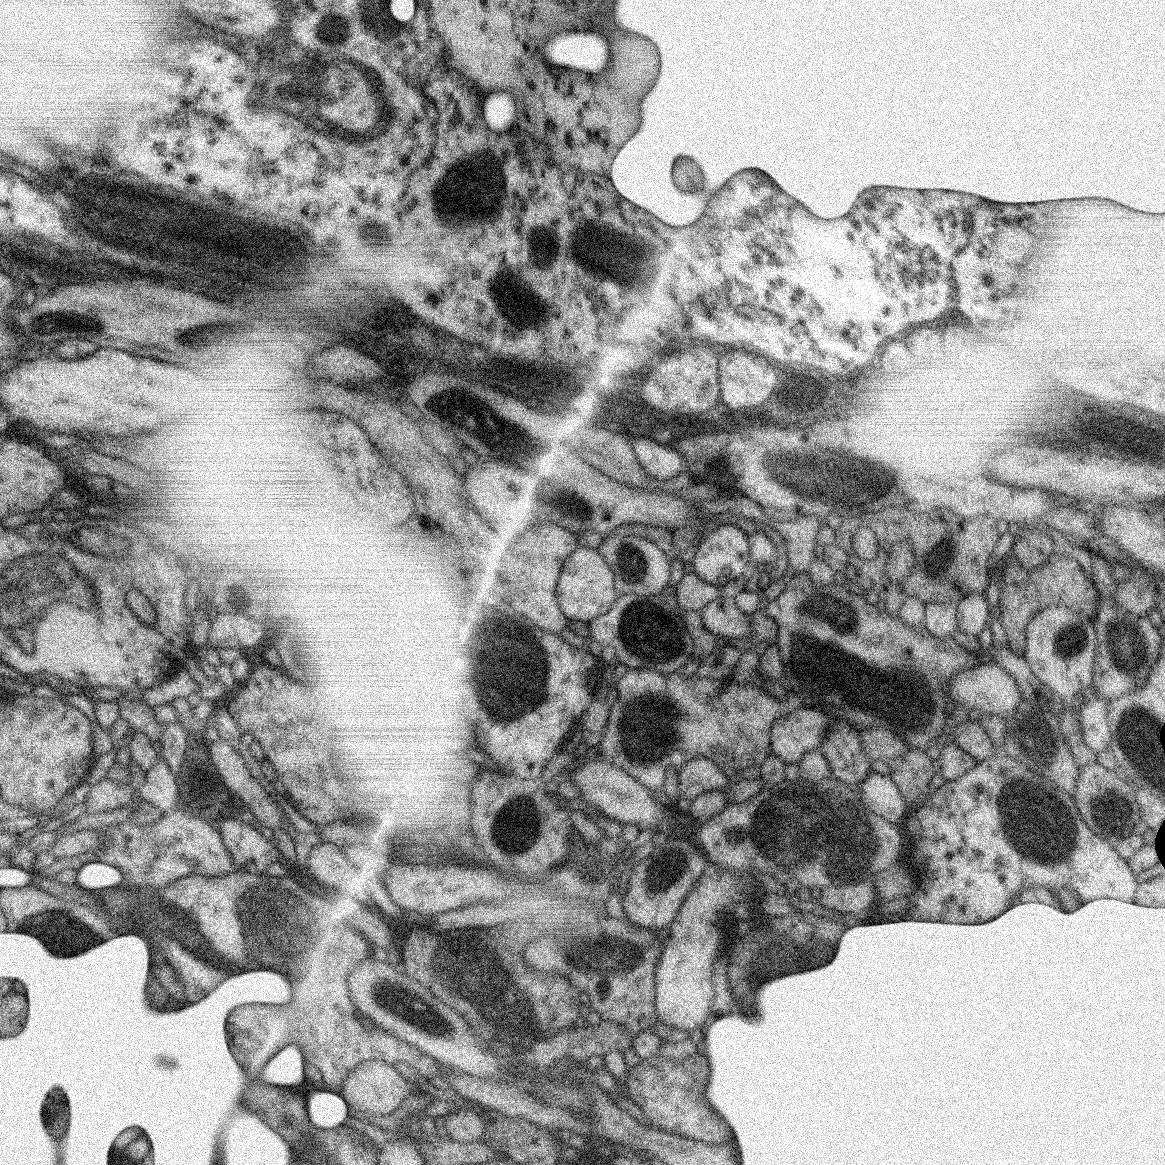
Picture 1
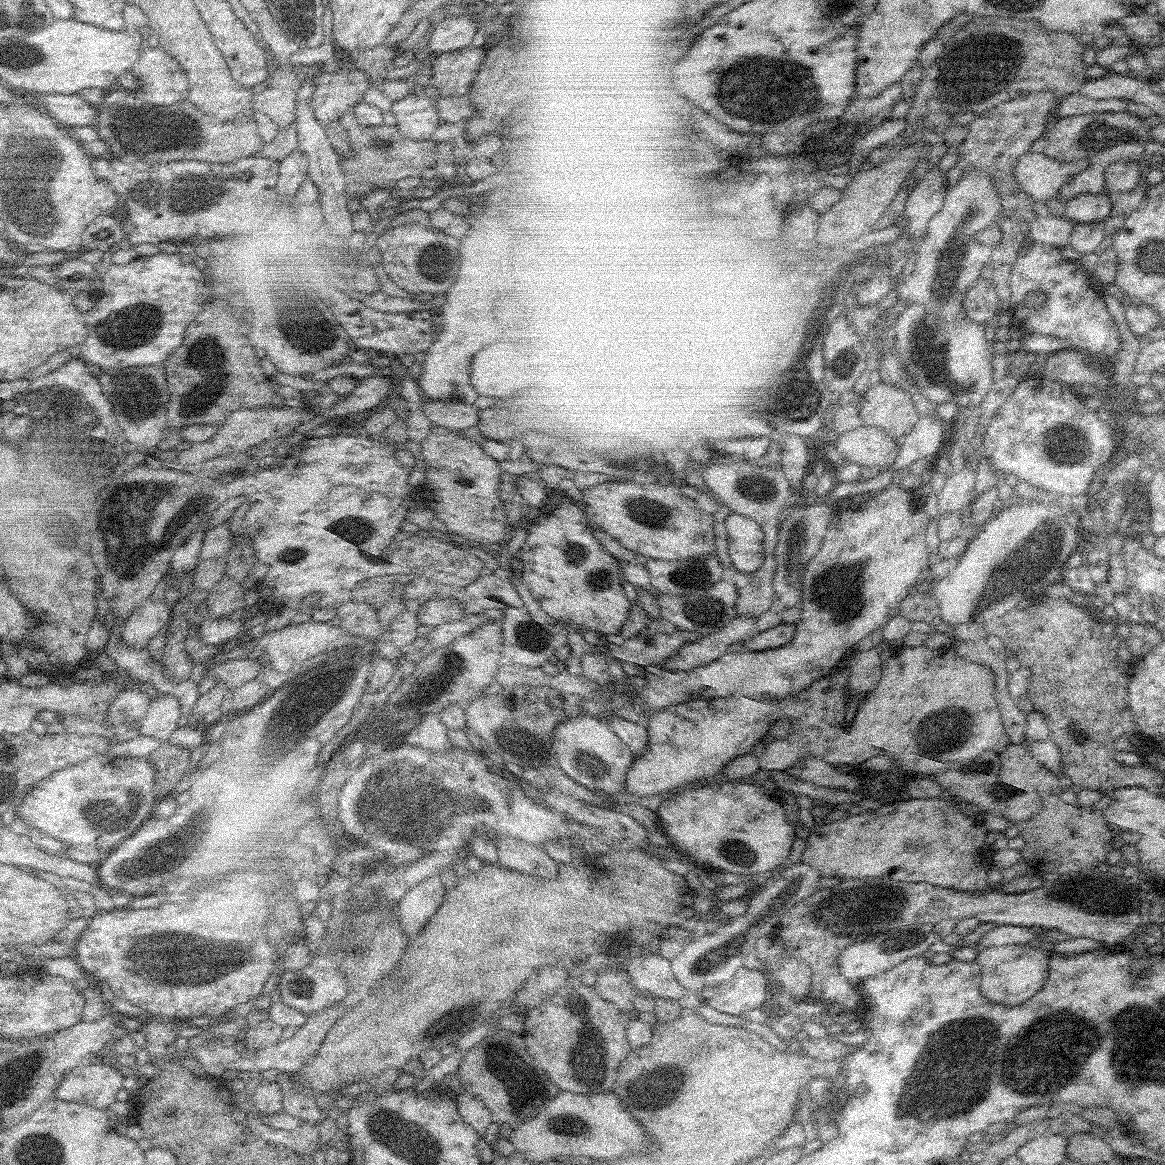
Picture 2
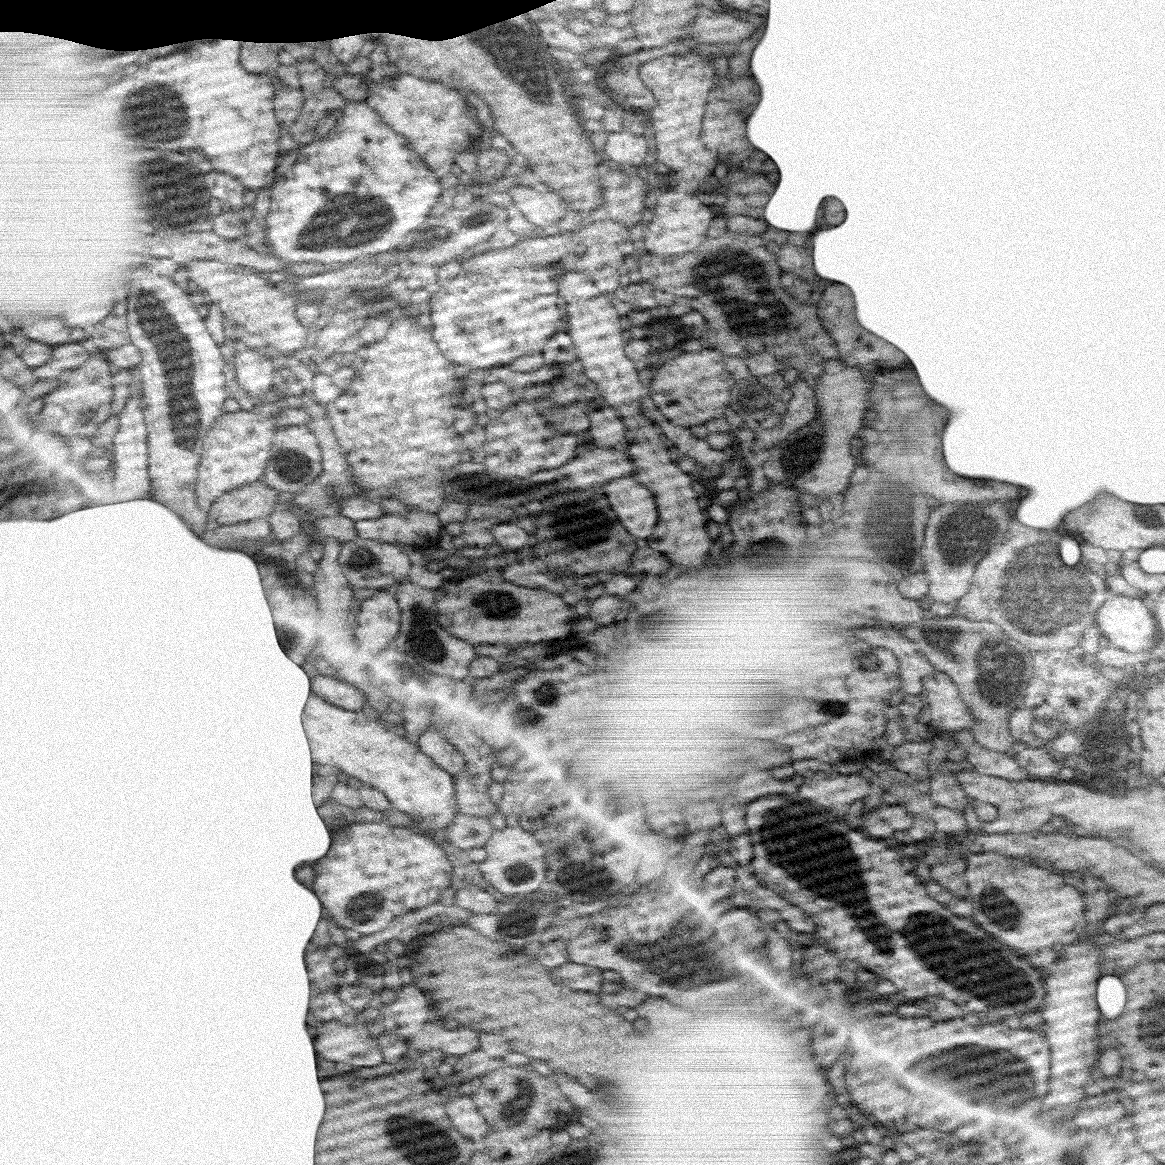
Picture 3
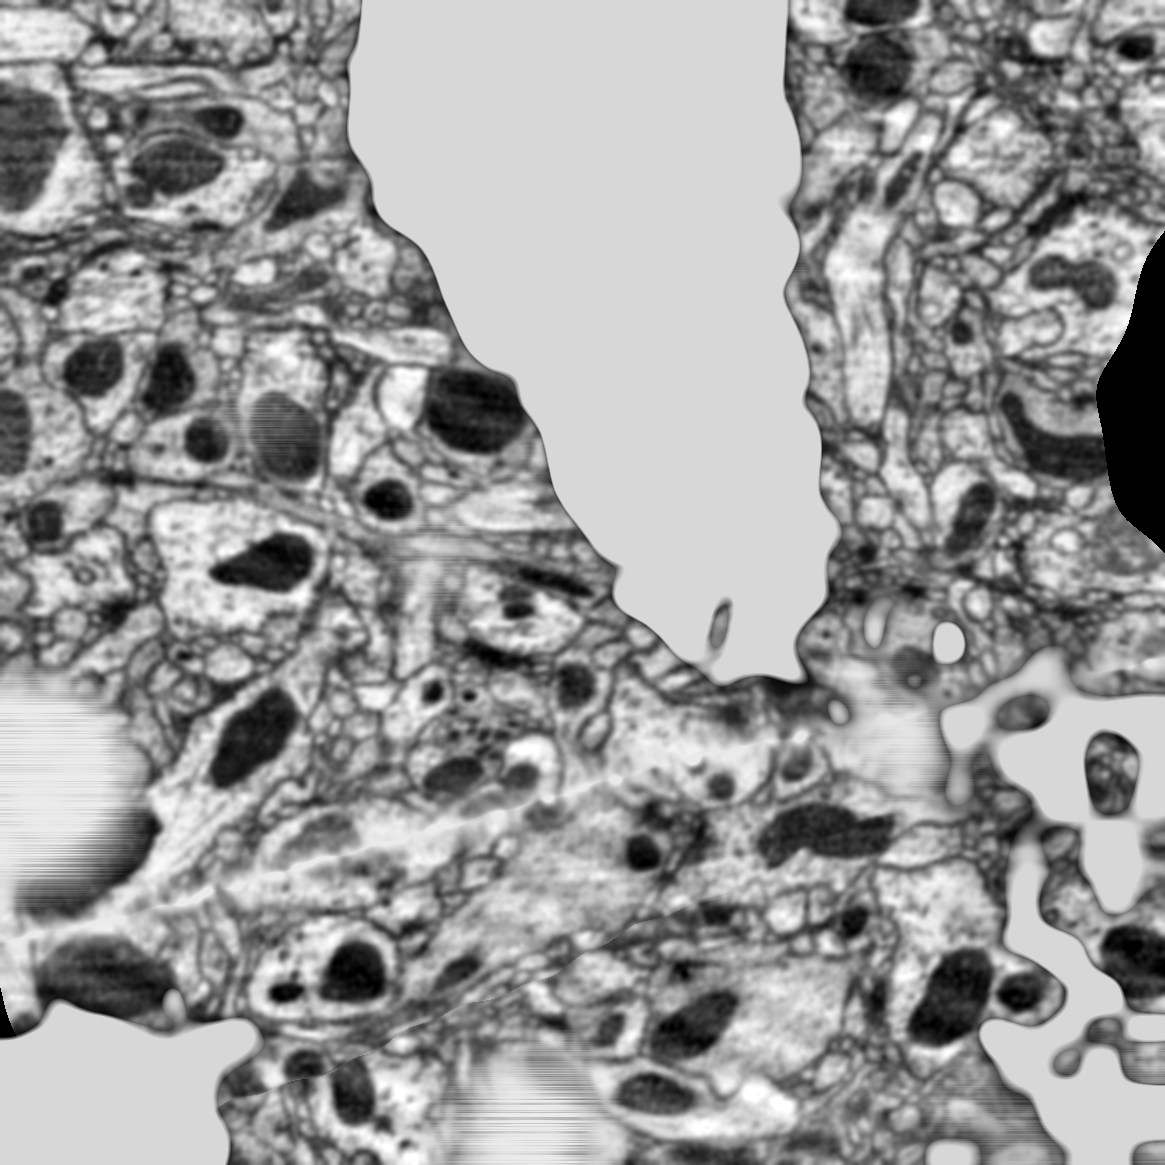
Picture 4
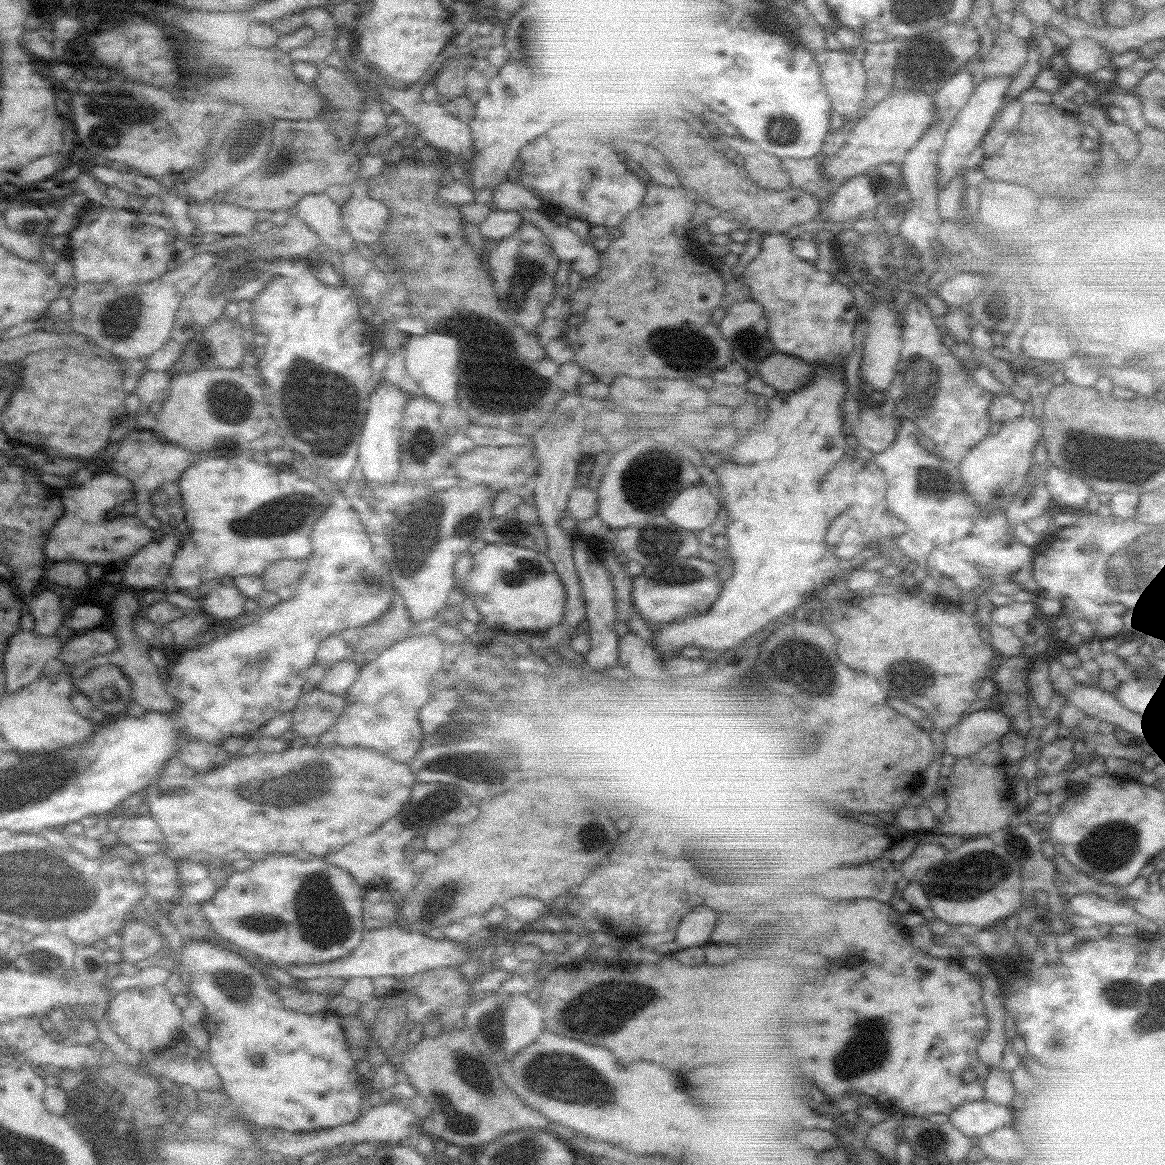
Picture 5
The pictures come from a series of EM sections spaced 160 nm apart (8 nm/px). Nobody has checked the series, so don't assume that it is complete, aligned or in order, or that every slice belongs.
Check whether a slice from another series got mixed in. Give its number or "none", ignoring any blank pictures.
1

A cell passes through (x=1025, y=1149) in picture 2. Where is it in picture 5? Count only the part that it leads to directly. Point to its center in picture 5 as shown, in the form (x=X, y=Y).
(x=977, y=1119)

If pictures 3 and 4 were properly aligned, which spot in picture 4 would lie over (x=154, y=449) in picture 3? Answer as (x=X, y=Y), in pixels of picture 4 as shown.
(x=882, y=356)

